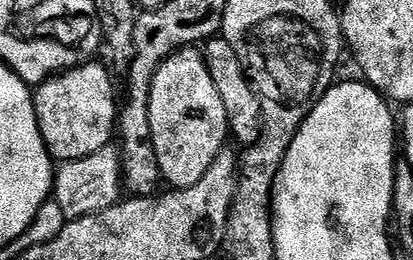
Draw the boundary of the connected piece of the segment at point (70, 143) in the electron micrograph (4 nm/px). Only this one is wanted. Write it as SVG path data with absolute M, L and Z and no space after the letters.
M83 70L43 96L44 136L53 164L85 160L113 142L118 114L118 87L112 84L106 72L98 70Z

